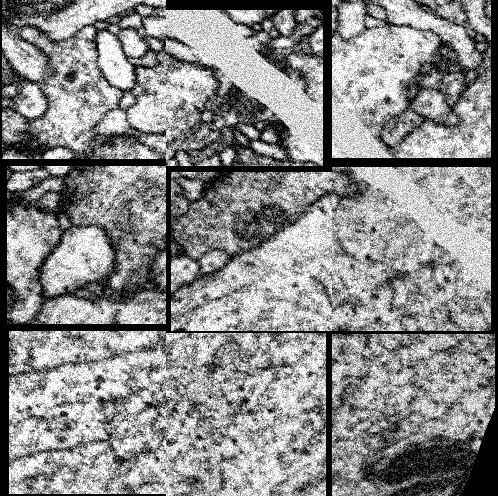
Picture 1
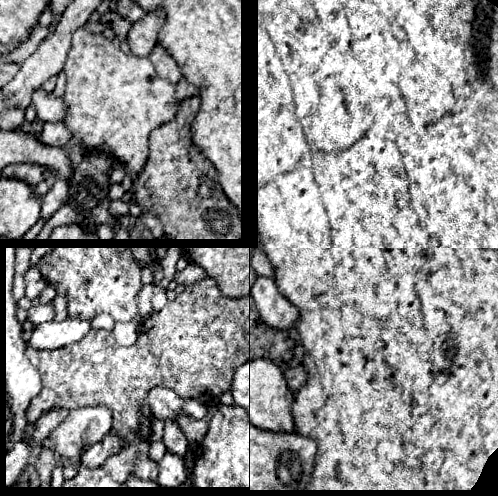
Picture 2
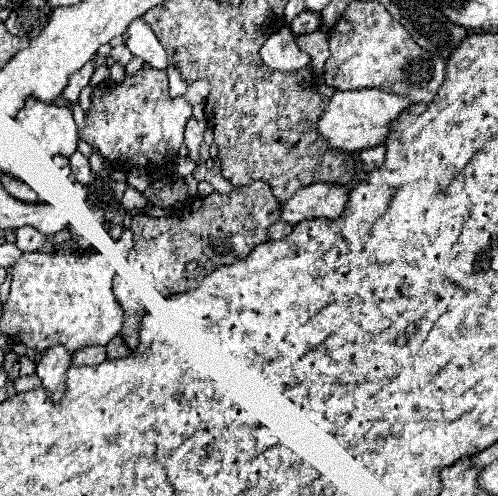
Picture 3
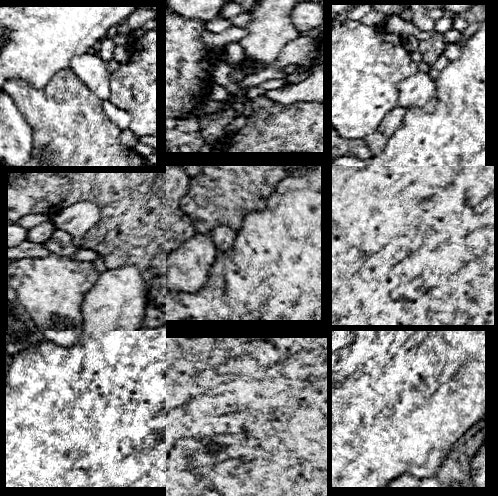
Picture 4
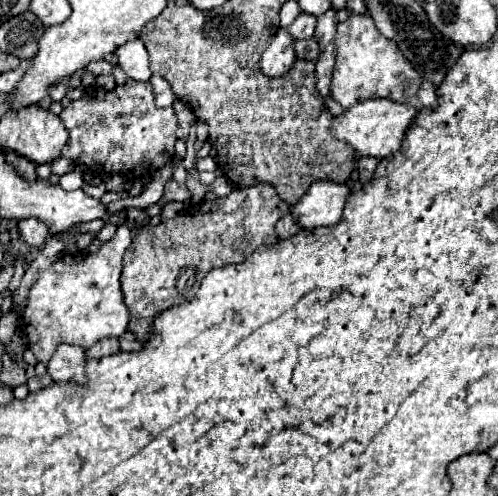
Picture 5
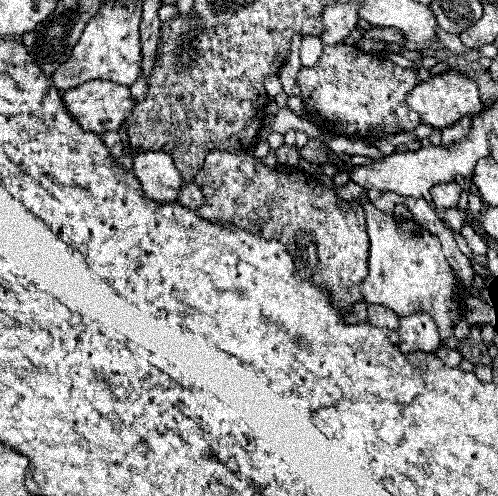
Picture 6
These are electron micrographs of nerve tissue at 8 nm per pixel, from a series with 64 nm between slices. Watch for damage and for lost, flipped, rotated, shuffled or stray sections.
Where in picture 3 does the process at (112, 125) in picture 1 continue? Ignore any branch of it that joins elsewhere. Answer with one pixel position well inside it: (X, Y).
(196, 93)

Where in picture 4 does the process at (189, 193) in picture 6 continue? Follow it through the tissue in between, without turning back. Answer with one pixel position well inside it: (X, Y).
(223, 237)

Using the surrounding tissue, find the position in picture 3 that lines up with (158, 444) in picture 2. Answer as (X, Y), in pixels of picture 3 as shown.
(291, 13)

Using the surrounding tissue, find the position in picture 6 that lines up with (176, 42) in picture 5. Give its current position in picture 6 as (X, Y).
(291, 0)

